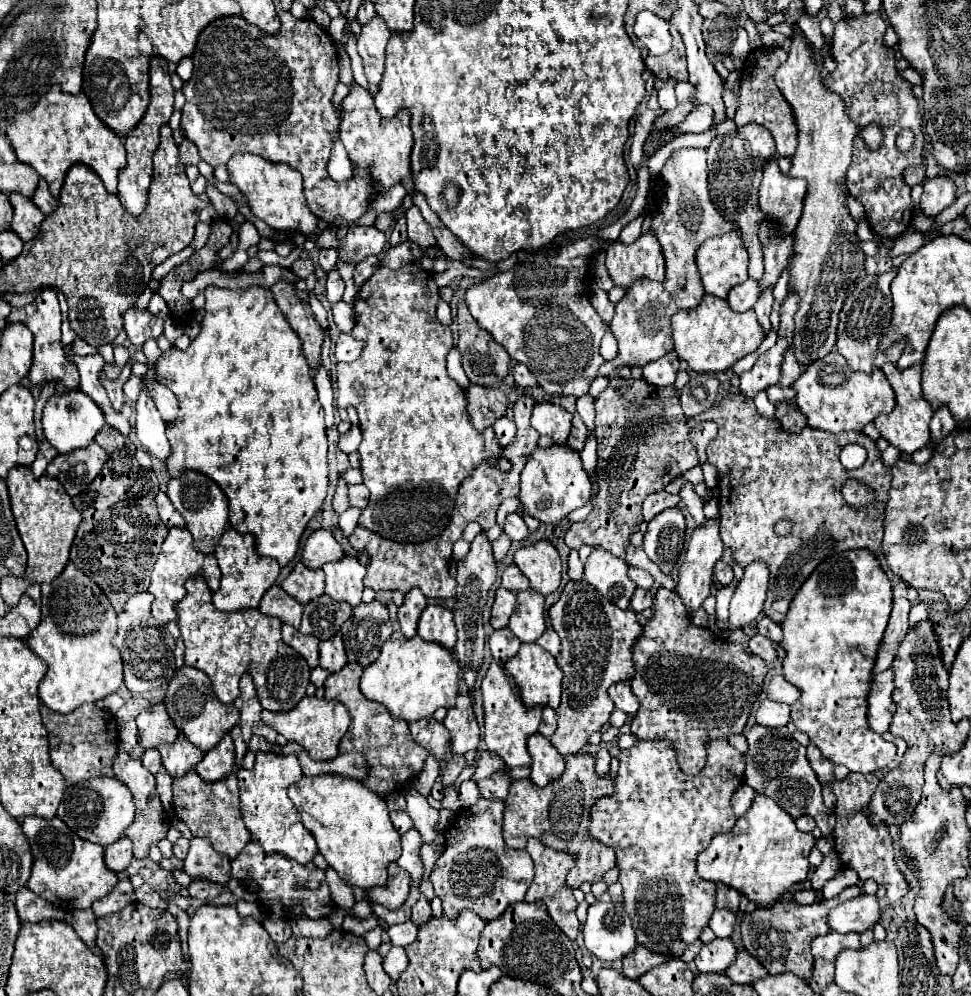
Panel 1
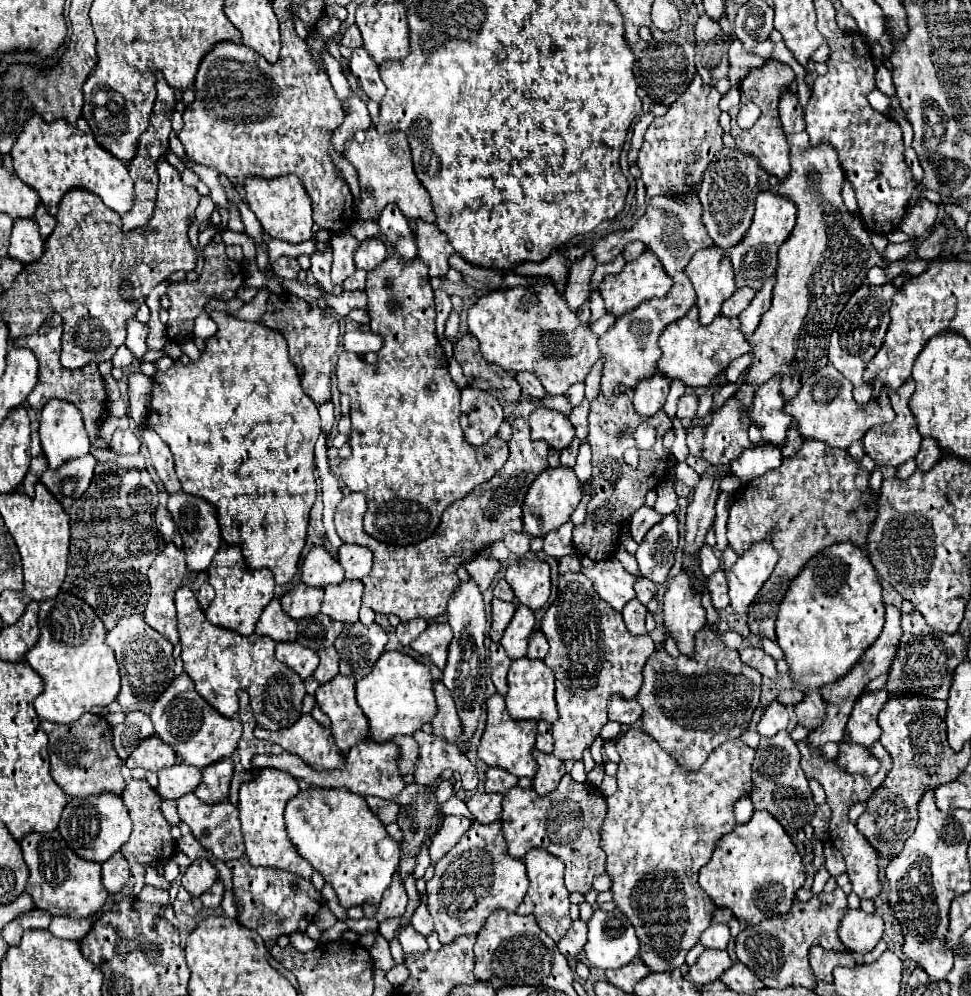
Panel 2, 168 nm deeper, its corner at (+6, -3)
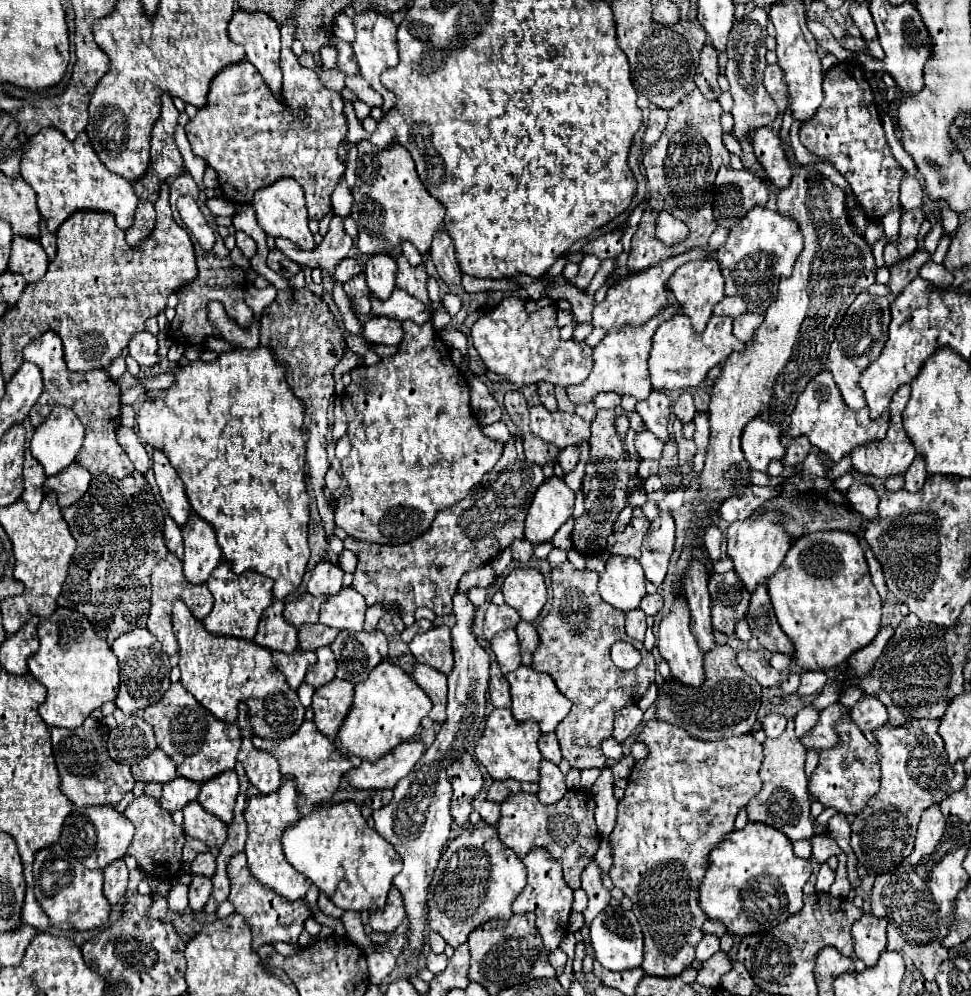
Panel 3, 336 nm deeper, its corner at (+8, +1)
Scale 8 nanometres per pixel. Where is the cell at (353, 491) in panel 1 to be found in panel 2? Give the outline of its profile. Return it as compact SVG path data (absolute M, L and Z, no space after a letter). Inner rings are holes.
M515 419L511 425L513 435L509 439L509 459L499 471L497 483L493 487L491 483L483 483L465 499L447 507L437 531L417 545L397 547L365 535L365 497L361 493L351 493L349 497L343 497L335 511L337 535L343 543L357 543L373 551L373 569L367 577L363 577L365 607L383 615L393 613L401 619L401 623L407 623L415 617L433 619L437 615L443 615L447 611L447 599L461 583L455 575L457 567L471 561L477 553L481 553L495 541L503 541L507 533L523 531L521 503L525 501L525 491L529 491L529 483L533 483L533 479L547 467L549 445L545 441L533 441L529 435L529 425L523 419Z

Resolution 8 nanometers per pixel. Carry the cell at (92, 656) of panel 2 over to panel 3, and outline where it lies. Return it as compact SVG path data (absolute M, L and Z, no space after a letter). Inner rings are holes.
M57 607L51 617L39 623L39 651L27 659L29 673L47 687L47 699L39 715L49 727L79 727L85 717L107 701L115 701L119 691L119 665L113 649L99 639L93 623L69 607Z

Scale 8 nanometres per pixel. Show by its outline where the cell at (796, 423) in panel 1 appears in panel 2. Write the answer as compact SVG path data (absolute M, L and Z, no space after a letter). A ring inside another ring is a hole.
M793 425L793 427L789 427L789 431L787 431L787 441L785 441L785 445L783 445L783 449L781 449L781 453L783 453L783 459L789 459L789 457L793 457L799 449L801 449L801 445L803 445L803 437L799 435L799 431L797 431L797 427Z

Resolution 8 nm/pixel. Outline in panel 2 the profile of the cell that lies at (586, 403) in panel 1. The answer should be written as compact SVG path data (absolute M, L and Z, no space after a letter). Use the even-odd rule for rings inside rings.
M589 441L581 443L581 449L579 449L579 457L577 457L577 463L573 467L579 483L581 483L581 489L591 481L591 447L589 447Z

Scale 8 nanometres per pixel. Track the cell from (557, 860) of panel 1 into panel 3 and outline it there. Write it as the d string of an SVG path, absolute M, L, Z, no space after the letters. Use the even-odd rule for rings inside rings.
M533 847L527 857L523 859L527 867L527 885L521 891L521 895L513 903L513 913L527 913L533 911L537 915L537 931L543 937L543 947L547 951L553 951L561 945L563 937L569 931L569 913L573 905L573 889L567 887L563 879L563 867L557 859L551 857L551 853L543 847Z

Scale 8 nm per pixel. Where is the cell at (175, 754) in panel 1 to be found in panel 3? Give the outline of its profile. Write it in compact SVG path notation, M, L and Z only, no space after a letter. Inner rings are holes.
M175 777L173 781L163 783L163 795L161 795L161 805L169 813L179 811L185 803L191 799L197 799L199 793L199 783L191 783L191 779L181 779Z

